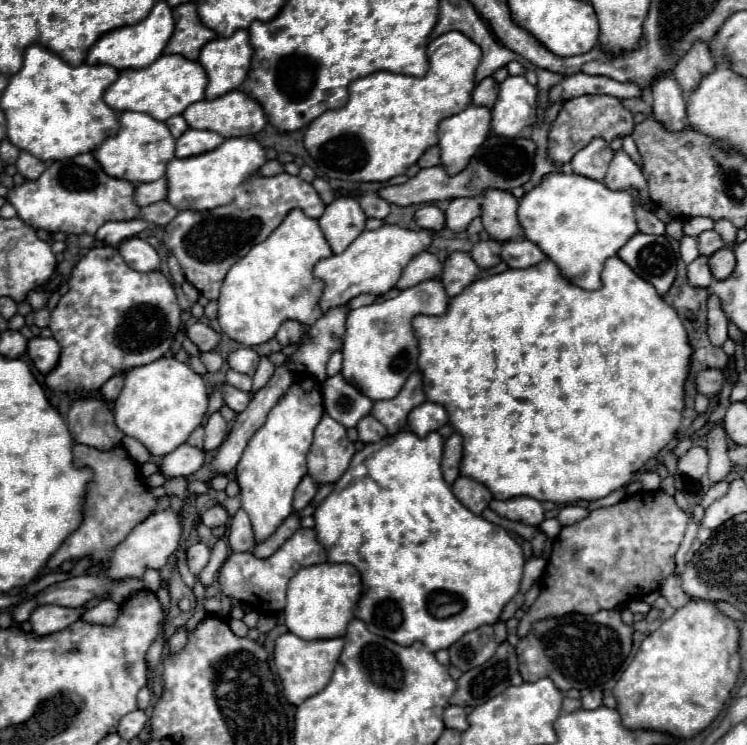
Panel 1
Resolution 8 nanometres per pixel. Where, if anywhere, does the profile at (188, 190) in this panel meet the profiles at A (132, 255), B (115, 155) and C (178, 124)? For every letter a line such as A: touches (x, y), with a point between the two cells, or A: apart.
A: apart
B: touches (166, 166)
C: apart

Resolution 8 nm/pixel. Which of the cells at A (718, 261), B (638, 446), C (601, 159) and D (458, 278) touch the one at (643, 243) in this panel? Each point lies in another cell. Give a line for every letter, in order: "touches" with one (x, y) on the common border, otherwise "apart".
A: apart
B: touches (640, 275)
C: apart
D: apart

